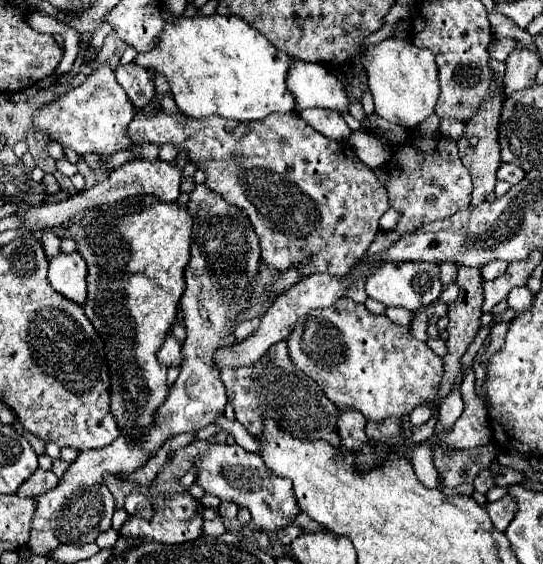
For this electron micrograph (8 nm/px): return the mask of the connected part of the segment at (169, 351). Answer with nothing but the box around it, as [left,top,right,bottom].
[157,335,183,367]

